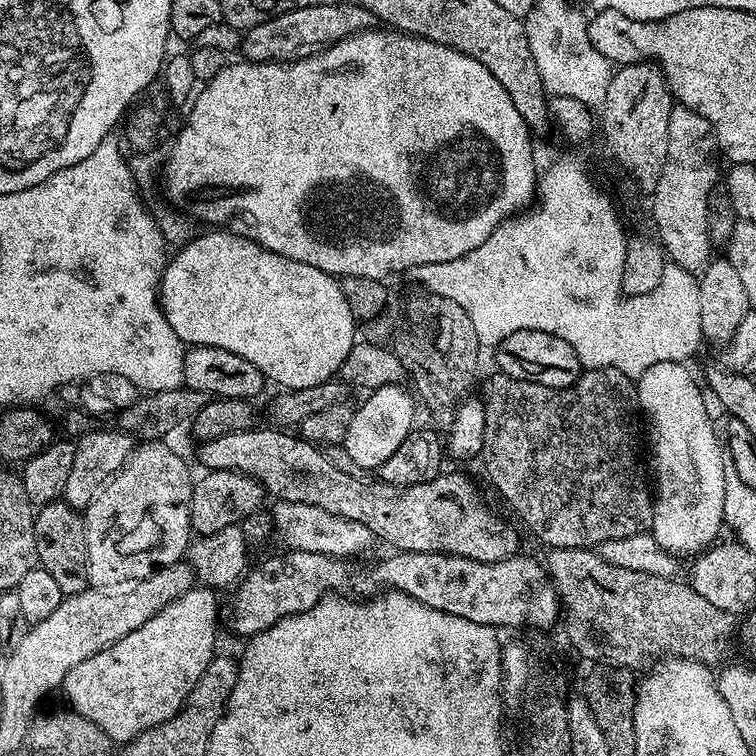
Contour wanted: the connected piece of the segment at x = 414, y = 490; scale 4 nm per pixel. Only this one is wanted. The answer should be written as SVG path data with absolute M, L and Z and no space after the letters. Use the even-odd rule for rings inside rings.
M255 426L246 432L238 432L226 434L224 437L214 438L213 440L205 440L199 445L198 460L201 460L205 465L205 469L217 472L218 470L230 470L231 472L241 472L247 476L254 477L258 483L263 485L265 493L269 497L276 500L289 500L290 502L306 502L310 506L322 506L322 510L330 510L330 514L338 514L342 518L346 518L350 522L362 522L362 526L366 526L366 530L372 532L373 537L385 540L388 544L393 544L393 549L401 552L444 552L448 556L461 556L462 558L474 558L476 562L502 562L506 558L517 555L521 551L520 548L520 532L516 528L511 528L494 509L488 508L488 504L484 501L484 496L480 493L480 488L467 476L464 472L448 472L441 471L440 475L436 476L430 482L422 482L415 484L409 488L399 488L393 484L385 484L383 482L375 482L376 484L367 484L364 480L359 480L356 476L351 476L344 468L339 468L330 457L327 456L327 451L321 450L317 445L311 444L308 440L301 438L299 435L293 434L291 431L281 430L276 426Z

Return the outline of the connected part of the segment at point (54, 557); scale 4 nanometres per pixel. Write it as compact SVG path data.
M63 499L39 505L34 522L34 538L39 567L58 581L64 597L73 596L89 587L88 539L83 515L77 509L65 504Z

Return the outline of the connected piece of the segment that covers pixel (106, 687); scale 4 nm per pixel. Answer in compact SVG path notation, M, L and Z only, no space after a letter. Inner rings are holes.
M207 586L191 588L182 598L174 598L168 606L162 606L150 622L138 626L126 638L114 642L106 650L78 662L70 674L66 674L62 692L68 695L73 709L81 712L90 722L94 722L113 742L127 742L138 734L174 718L194 686L204 677L206 666L210 663L216 648L216 596Z

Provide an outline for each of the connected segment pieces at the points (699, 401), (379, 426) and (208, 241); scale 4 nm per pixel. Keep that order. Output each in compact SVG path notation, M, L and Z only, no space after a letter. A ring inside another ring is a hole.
M674 360L657 362L636 385L640 410L646 417L647 431L652 431L652 452L656 455L650 534L662 550L677 558L699 554L713 543L711 540L724 524L726 502L726 452L721 437L716 437L717 425L706 414L701 385L696 385L688 366Z
M384 384L380 388L373 388L368 396L353 411L350 418L350 430L346 430L346 438L342 445L342 451L353 460L360 468L372 468L378 470L402 442L414 430L416 420L417 401L413 393L404 389L400 384Z
M227 230L204 231L208 232L202 233L201 236L200 233L193 235L192 239L177 251L180 253L173 260L171 257L165 263L164 275L160 277L160 291L158 293L160 309L164 311L164 317L170 322L170 326L178 334L178 338L188 346L201 344L202 346L214 346L222 350L230 350L230 354L238 354L242 358L246 358L246 362L254 362L254 366L258 366L258 370L262 370L265 378L271 383L273 380L274 383L281 384L279 387L284 390L297 392L306 386L318 386L322 382L333 379L339 373L346 354L350 354L353 343L358 336L358 322L352 317L350 306L342 294L340 280L337 277L328 276L314 266L306 266L306 262L294 262L294 258L274 254L274 250L266 250L258 241L240 236L236 232Z

